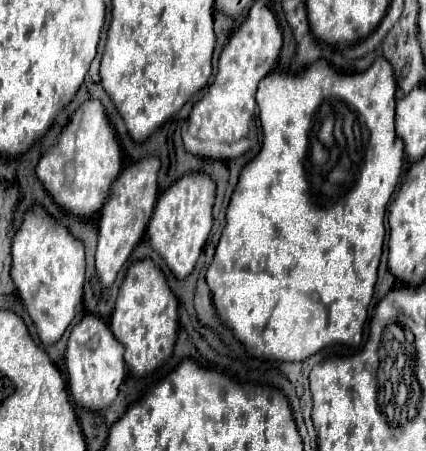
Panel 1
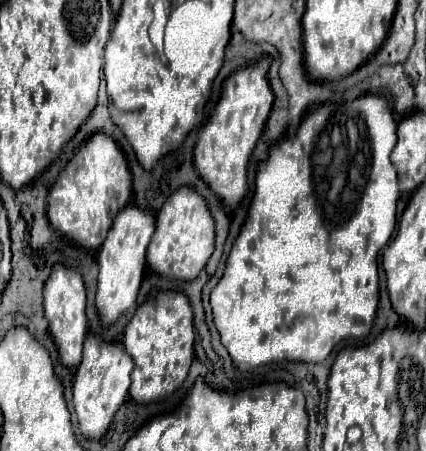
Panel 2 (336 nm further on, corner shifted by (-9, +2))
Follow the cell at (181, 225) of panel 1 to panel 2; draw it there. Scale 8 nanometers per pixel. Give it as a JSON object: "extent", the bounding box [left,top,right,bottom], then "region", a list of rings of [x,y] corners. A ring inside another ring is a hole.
{"extent":[146,186,214,280],"region":[[[192,186],[178,188],[170,200],[162,206],[156,218],[156,232],[150,240],[146,258],[154,272],[176,278],[194,280],[206,266],[214,252],[214,218],[208,210],[204,196],[200,196]]]}

